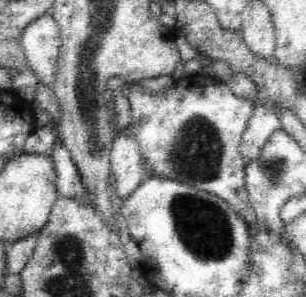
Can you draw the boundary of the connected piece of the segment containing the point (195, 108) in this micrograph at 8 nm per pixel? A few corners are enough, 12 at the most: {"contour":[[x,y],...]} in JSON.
{"contour":[[203,70],[126,81],[148,176],[249,205],[240,143],[256,101]]}

